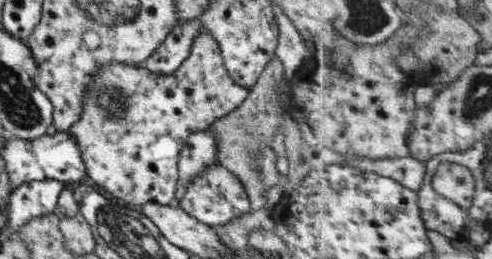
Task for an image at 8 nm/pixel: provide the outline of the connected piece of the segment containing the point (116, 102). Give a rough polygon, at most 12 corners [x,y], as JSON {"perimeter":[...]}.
{"perimeter":[[206,27],[174,74],[100,66],[78,142],[88,178],[175,202],[188,136],[239,108]]}

